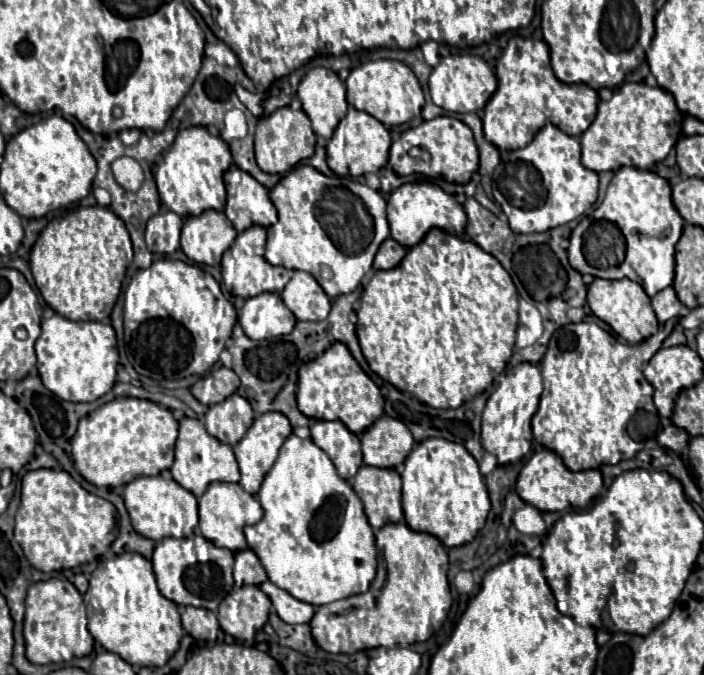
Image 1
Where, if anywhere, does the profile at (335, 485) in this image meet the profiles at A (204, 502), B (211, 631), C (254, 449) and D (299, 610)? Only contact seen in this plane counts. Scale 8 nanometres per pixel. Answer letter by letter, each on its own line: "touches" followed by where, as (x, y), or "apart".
A: touches (256, 523)
B: apart
C: touches (272, 464)
D: touches (290, 593)

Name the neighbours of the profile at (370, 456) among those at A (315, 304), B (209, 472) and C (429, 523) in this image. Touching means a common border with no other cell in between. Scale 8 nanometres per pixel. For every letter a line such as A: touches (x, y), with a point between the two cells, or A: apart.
A: apart
B: apart
C: touches (407, 456)

